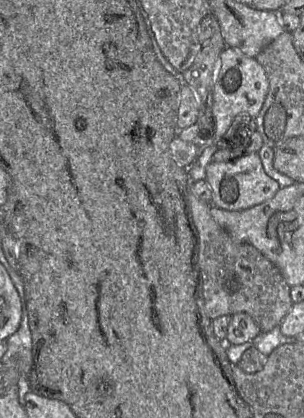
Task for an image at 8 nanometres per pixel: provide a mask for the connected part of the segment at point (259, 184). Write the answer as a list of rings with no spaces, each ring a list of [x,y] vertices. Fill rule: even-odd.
[[[259,153],[245,154],[229,162],[210,162],[206,167],[205,181],[212,191],[211,205],[230,211],[261,204],[273,198],[281,188],[276,180],[266,174]]]

